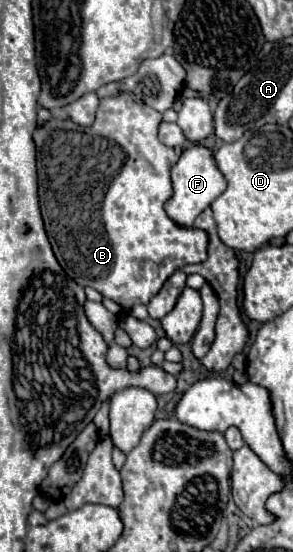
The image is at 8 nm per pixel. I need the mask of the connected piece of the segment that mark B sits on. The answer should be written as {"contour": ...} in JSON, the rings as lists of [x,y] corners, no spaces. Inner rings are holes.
{"contour":[[[123,91],[99,101],[91,127],[53,117],[33,133],[39,155],[37,175],[41,213],[59,265],[75,283],[97,289],[103,297],[113,299],[127,311],[137,303],[147,305],[177,269],[207,259],[209,235],[203,229],[181,227],[165,213],[165,203],[171,199],[173,191],[169,171],[179,157],[171,147],[159,141],[159,123],[159,111],[135,101],[131,93]]]}

